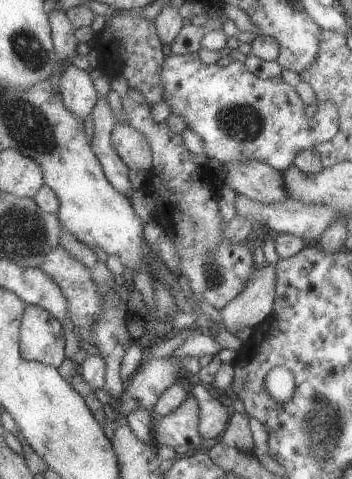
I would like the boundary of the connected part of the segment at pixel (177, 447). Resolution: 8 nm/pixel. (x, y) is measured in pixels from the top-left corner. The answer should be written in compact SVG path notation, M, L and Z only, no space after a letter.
M191 394L177 410L167 416L155 417L155 445L168 446L175 452L187 454L201 446L204 436L200 431L200 402Z

